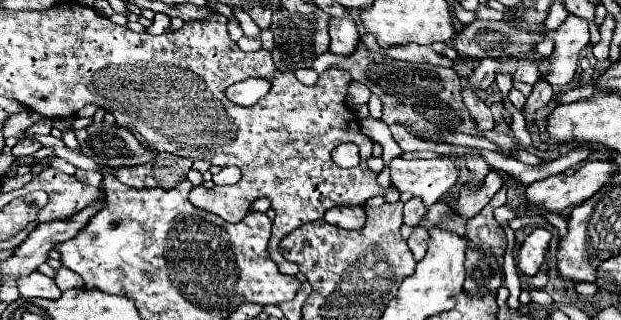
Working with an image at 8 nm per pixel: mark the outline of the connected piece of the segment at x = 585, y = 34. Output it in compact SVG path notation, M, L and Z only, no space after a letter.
M569 16L553 34L547 32L545 24L543 32L544 36L553 36L555 40L555 52L549 56L549 72L545 72L545 80L549 80L551 86L565 86L575 76L579 52L589 44L589 24L587 20Z

